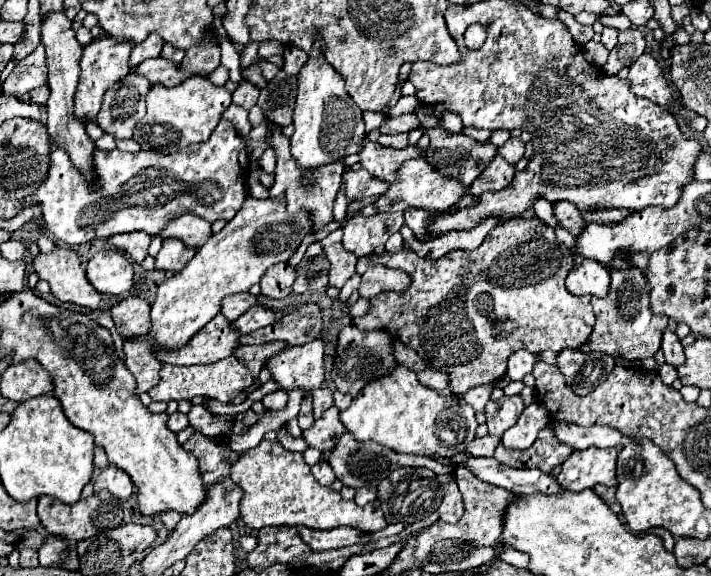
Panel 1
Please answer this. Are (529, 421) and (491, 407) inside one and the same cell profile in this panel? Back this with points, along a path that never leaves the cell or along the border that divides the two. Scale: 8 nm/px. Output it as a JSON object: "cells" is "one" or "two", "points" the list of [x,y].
{"cells":"two","points":[[501,437],[508,431],[508,428],[511,428],[518,421],[518,418],[522,415],[522,412],[524,411],[525,407]]}

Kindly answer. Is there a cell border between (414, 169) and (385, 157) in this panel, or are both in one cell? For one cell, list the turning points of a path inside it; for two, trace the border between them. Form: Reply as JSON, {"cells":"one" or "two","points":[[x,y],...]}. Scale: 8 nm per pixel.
{"cells":"two","points":[[390,184],[393,184],[393,181],[398,180],[398,170],[399,167],[402,167],[402,164],[405,164],[408,160],[411,159],[425,157]]}

